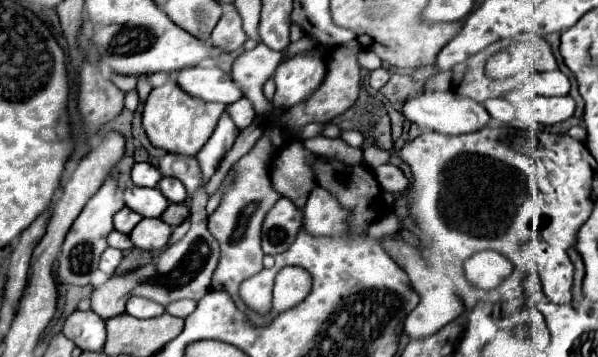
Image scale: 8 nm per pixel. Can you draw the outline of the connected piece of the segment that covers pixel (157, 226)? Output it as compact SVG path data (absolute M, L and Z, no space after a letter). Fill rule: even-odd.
M143 218L137 226L135 232L131 232L131 240L137 248L143 250L161 250L167 246L169 236L171 236L171 226L165 224L161 218Z

